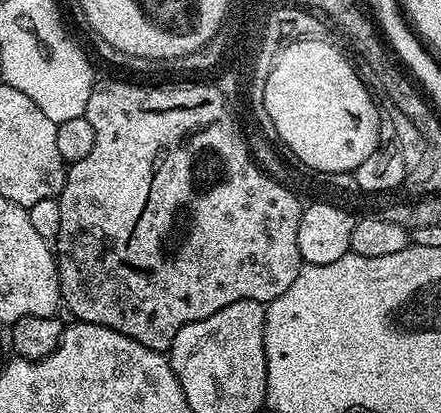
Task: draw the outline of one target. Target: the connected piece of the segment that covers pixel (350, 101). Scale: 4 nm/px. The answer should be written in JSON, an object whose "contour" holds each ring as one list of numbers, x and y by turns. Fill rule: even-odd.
{"contour":[[319,36,288,41,274,55,265,82,265,110,272,117,281,141,294,152,297,159,321,172,354,171,380,147,380,123,375,101,373,94,367,91,366,84,359,79,358,72,347,63,346,56,333,43,322,42]]}

